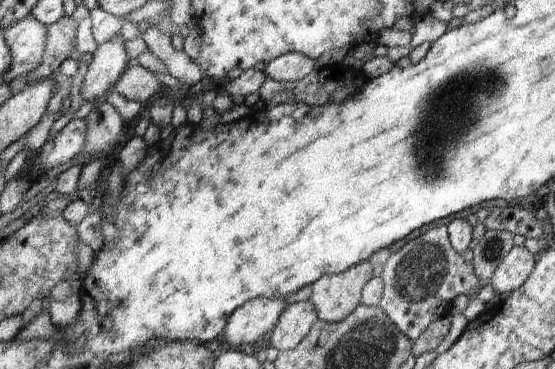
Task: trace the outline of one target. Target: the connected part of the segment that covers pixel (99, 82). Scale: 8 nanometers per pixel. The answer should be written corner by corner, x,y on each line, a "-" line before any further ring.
114,36
108,42
98,44
88,59
88,69
80,91
83,103
104,99
107,90
114,87
128,68
129,57
123,37

